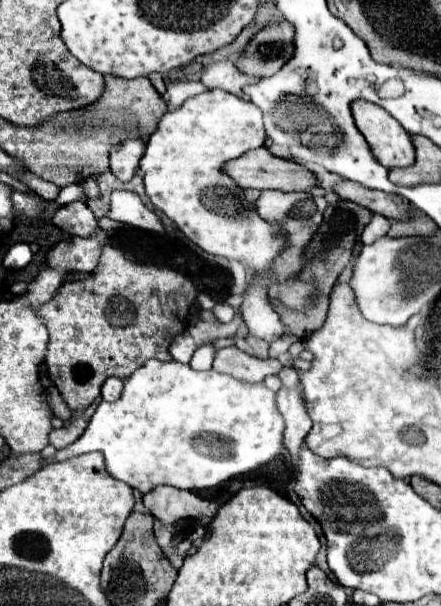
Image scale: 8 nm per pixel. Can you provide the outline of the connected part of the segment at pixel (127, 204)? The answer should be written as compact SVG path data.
M114 191L110 197L110 219L154 233L164 233L160 219L132 191Z

